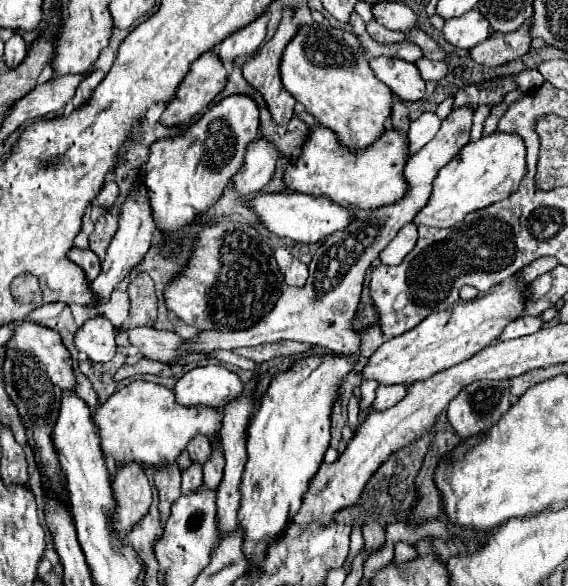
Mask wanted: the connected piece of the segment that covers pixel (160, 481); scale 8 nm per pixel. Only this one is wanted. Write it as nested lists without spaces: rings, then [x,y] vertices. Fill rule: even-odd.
[[[176,463],[168,467],[160,467],[154,473],[154,483],[160,495],[160,519],[166,521],[172,503],[182,495],[180,493],[180,467]]]

